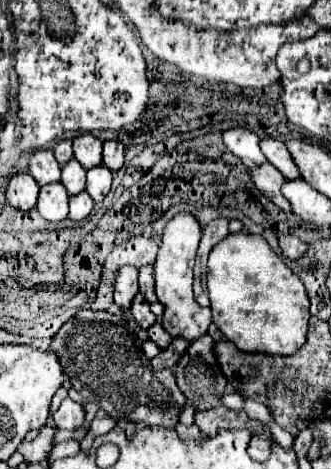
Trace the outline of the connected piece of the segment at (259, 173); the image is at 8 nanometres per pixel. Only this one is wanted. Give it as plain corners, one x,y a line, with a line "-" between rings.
266,162
266,164
262,164
262,166
254,168
254,170
250,170
250,174
252,174
252,180
254,180
256,188
258,188
264,196
268,196
280,210
292,212
292,206
288,204
288,200
284,200
284,196
282,196
282,192
280,192
282,184
288,182
286,176
280,176
280,170
276,170
272,164

